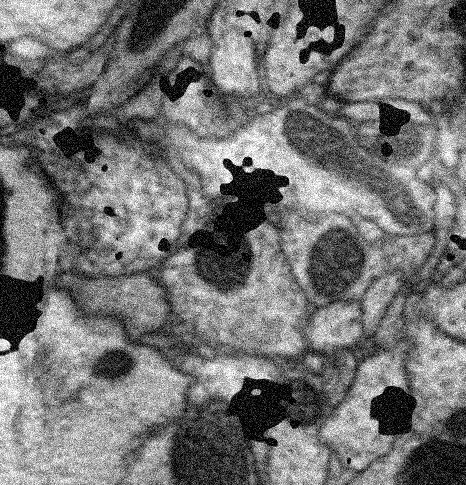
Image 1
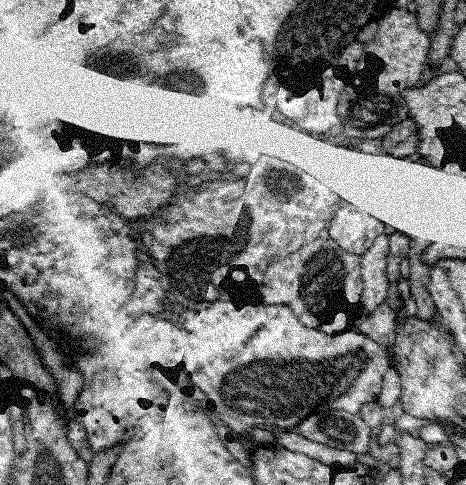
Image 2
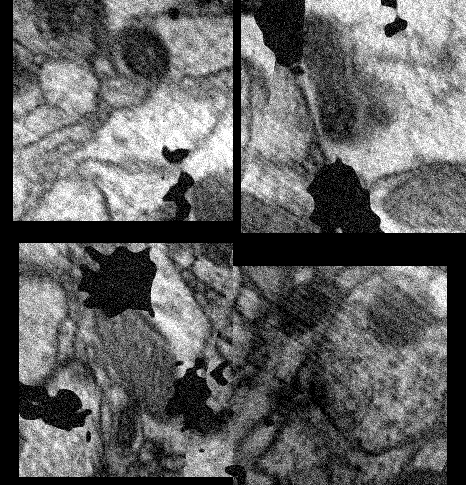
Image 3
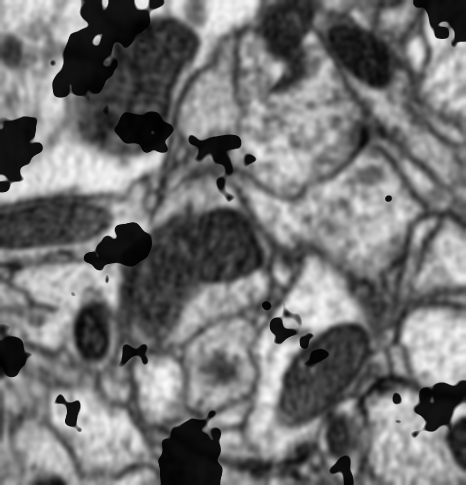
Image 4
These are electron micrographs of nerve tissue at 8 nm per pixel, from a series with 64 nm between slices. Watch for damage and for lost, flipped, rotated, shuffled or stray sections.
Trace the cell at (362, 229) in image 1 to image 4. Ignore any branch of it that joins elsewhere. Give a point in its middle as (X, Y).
(232, 416)

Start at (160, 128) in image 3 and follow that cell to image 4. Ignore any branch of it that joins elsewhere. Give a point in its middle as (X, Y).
(100, 441)

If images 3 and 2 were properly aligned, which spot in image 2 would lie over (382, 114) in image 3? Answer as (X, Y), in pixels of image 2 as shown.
(213, 43)

